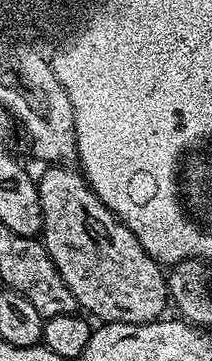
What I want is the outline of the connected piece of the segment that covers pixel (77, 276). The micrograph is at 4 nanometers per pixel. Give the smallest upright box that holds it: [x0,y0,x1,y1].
[37,164,171,324]

